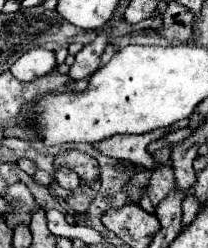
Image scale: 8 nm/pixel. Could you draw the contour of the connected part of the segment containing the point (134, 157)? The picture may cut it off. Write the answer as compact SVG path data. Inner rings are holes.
M159 128L159 130L149 132L149 134L141 134L141 136L123 136L123 134L117 134L117 136L111 136L107 140L101 140L97 144L97 150L103 156L107 156L107 158L127 160L127 162L151 168L153 166L151 156L143 150L143 146L151 144L157 138L163 138L167 132L169 132L168 128Z

